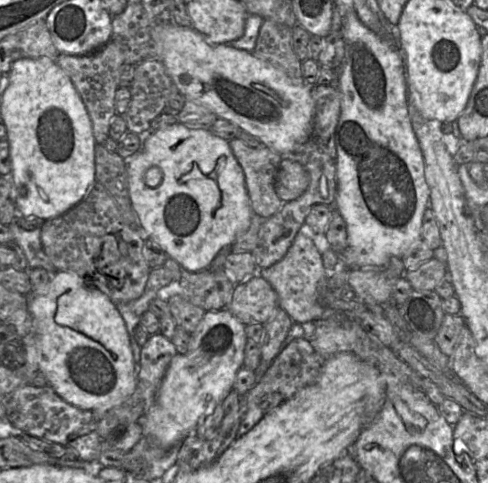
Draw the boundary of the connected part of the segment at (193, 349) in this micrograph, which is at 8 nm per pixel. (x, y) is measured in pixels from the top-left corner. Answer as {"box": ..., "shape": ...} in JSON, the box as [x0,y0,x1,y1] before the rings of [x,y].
{"box":[140,309,248,448],"shape":[[[229,309],[207,311],[193,333],[185,354],[176,353],[165,373],[155,402],[140,418],[145,436],[153,439],[162,448],[178,445],[187,435],[195,430],[199,419],[211,413],[222,402],[225,395],[233,388],[237,372],[244,366],[245,346],[248,337],[246,326]]]}

